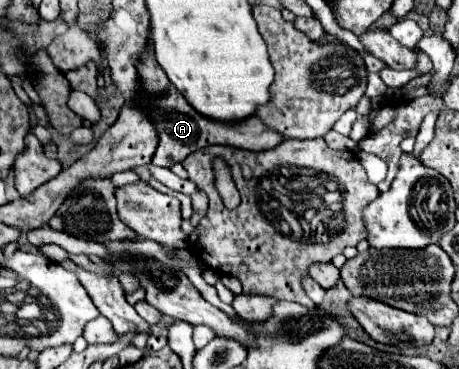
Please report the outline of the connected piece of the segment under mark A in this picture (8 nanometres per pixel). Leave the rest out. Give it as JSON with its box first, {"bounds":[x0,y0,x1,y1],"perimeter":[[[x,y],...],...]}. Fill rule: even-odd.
{"bounds":[146,86,286,168],"perimeter":[[[170,86],[168,96],[158,96],[146,102],[148,106],[148,114],[158,130],[160,136],[160,144],[156,148],[156,154],[152,158],[154,166],[162,166],[162,168],[170,168],[176,162],[182,162],[188,154],[212,146],[212,144],[224,144],[224,146],[234,146],[234,148],[242,148],[242,150],[250,150],[250,152],[262,152],[268,148],[276,148],[278,144],[282,144],[286,138],[280,136],[276,130],[268,128],[260,118],[252,116],[246,118],[242,122],[236,124],[228,124],[228,122],[214,122],[208,120],[204,116],[200,116],[186,100],[184,96],[180,96],[180,92]]]}

